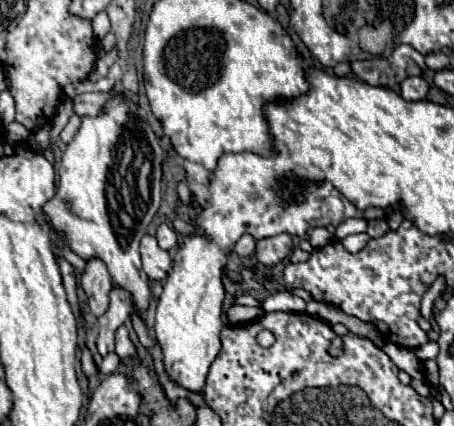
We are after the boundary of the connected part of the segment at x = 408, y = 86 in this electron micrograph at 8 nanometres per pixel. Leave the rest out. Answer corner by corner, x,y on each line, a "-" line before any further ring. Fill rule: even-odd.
405,78
401,82
401,96
405,100
423,100
427,96
427,82
423,78

